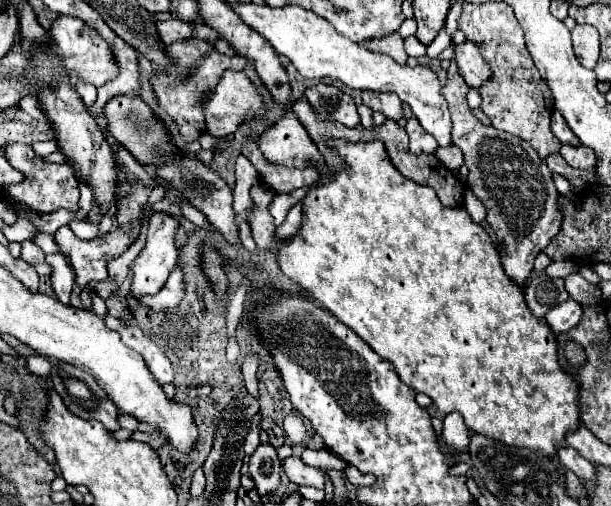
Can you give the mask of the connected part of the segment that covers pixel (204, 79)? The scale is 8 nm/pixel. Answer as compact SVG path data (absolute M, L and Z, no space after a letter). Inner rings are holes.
M189 38L189 40L175 42L175 44L167 46L167 52L175 60L175 64L167 72L157 74L157 78L153 80L155 94L157 94L159 104L165 108L165 112L179 124L179 130L181 130L185 142L193 142L205 132L203 112L201 112L201 106L199 106L201 100L205 98L203 92L209 92L211 88L215 88L217 80L221 78L221 74L227 68L243 70L247 60L241 58L241 56L219 54L211 44L207 44L205 40L199 40L199 38Z

